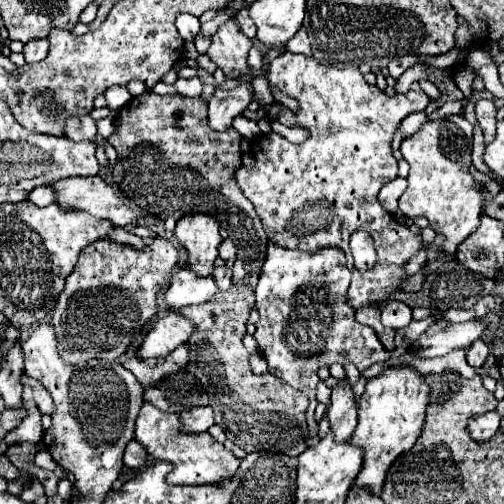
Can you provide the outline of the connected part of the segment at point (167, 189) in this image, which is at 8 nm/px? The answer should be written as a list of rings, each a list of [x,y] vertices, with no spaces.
[[[147,90],[127,104],[127,120],[115,124],[115,132],[107,138],[107,142],[117,150],[121,158],[125,158],[121,160],[123,172],[113,172],[113,178],[127,198],[131,198],[147,214],[155,214],[159,218],[175,216],[179,220],[185,214],[193,214],[193,210],[217,216],[217,220],[237,246],[233,286],[255,288],[265,262],[269,240],[265,236],[263,224],[259,222],[259,216],[255,214],[255,208],[235,182],[235,172],[241,168],[241,134],[235,128],[225,130],[223,134],[215,134],[215,130],[211,130],[207,122],[207,104],[201,98],[161,96]]]

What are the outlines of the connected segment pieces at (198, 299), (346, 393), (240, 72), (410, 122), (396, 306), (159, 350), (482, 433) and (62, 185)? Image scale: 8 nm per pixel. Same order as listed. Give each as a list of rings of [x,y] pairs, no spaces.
[[[183,268],[173,274],[165,300],[171,308],[185,308],[185,306],[199,306],[211,302],[219,288],[215,286],[213,276],[197,276],[191,268]]]
[[[345,378],[333,388],[331,406],[329,406],[329,422],[335,432],[335,440],[349,440],[357,426],[357,398],[353,394],[353,386],[345,384]]]
[[[229,18],[211,36],[211,46],[207,56],[225,72],[229,78],[241,78],[251,72],[247,64],[247,52],[253,42],[241,32],[235,18]]]
[[[415,112],[415,114],[409,114],[409,116],[401,122],[401,126],[397,128],[397,132],[395,132],[392,149],[398,150],[401,145],[401,140],[403,140],[403,138],[407,138],[407,136],[413,136],[413,134],[421,128],[421,124],[425,124],[425,122],[427,122],[427,114],[425,114],[425,112]]]
[[[391,300],[381,308],[381,322],[395,330],[405,328],[411,322],[411,308],[405,302]]]
[[[169,312],[167,316],[157,320],[155,328],[147,334],[145,342],[141,344],[137,356],[141,358],[165,356],[167,352],[183,344],[193,330],[195,330],[195,324],[189,318],[185,318],[179,312]]]
[[[487,412],[485,416],[475,416],[469,420],[469,432],[471,438],[475,438],[477,442],[485,442],[489,440],[499,428],[499,416],[497,412]]]
[[[65,178],[51,184],[57,190],[57,202],[61,208],[85,210],[95,218],[105,218],[115,226],[129,226],[137,222],[135,212],[115,196],[113,186],[101,178]]]

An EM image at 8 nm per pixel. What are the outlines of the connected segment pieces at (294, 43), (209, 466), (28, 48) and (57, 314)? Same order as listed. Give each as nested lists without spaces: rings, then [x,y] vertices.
[[[301,28],[295,38],[291,38],[291,42],[287,42],[287,50],[289,52],[297,52],[297,54],[305,54],[305,56],[313,56],[311,44],[309,44],[309,36],[305,32],[305,28]]]
[[[143,402],[137,422],[135,422],[135,440],[153,456],[155,460],[169,460],[175,464],[173,472],[167,476],[171,484],[213,484],[223,478],[231,478],[239,468],[239,458],[235,458],[223,444],[213,440],[209,432],[203,434],[183,434],[179,416],[161,412],[159,408]]]
[[[31,40],[25,44],[23,54],[25,54],[25,62],[27,64],[35,64],[41,62],[49,52],[49,42],[47,40]]]
[[[105,238],[93,242],[83,250],[75,270],[67,276],[63,294],[59,294],[55,308],[51,312],[51,324],[55,326],[57,336],[57,350],[63,362],[87,362],[91,358],[105,358],[105,360],[119,360],[129,344],[141,334],[141,328],[159,312],[157,296],[167,286],[167,278],[179,262],[179,250],[165,238],[155,238],[153,244],[145,246],[143,250],[135,250],[133,246],[123,246],[117,240]]]

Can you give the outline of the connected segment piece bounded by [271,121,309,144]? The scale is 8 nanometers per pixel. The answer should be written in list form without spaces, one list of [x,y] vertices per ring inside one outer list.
[[[277,121],[271,122],[271,128],[273,132],[280,134],[293,144],[303,143],[309,136],[309,132],[304,128],[286,127]]]

